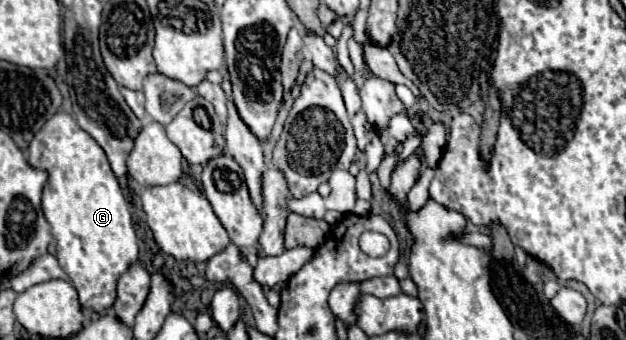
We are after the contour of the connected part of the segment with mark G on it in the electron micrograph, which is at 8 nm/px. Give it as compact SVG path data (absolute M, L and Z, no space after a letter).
M56 113L34 135L28 163L48 173L42 211L56 239L56 259L80 295L80 305L98 315L116 301L116 283L140 259L136 229L116 175L102 147L68 113Z

